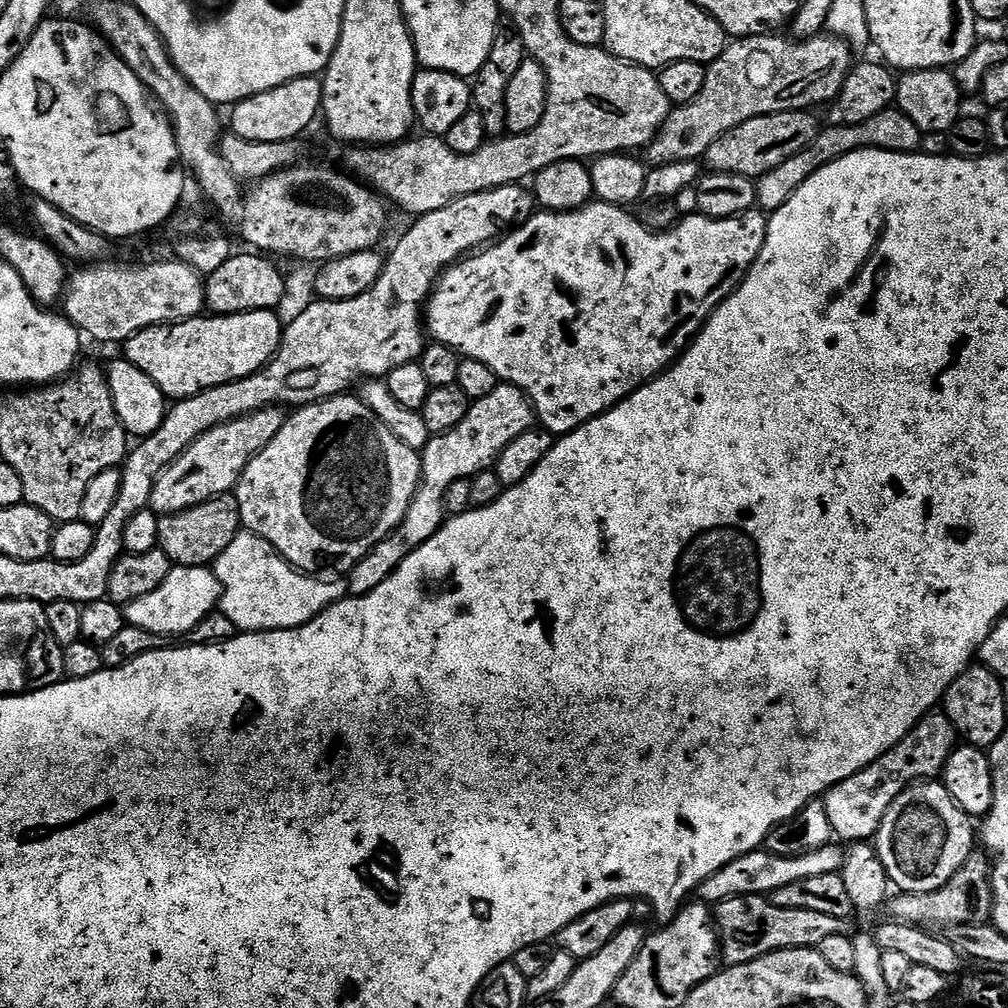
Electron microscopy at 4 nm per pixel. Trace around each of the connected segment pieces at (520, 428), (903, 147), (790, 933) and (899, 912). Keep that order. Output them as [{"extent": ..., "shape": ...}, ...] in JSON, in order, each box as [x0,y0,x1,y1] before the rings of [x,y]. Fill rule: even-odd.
[{"extent":[346,382,534,596],"shape":[[[500,382],[497,383],[494,394],[486,394],[486,398],[472,401],[471,410],[466,414],[466,418],[462,418],[462,422],[458,422],[458,426],[454,426],[454,430],[446,430],[442,434],[433,436],[424,451],[420,453],[420,481],[418,490],[410,502],[410,510],[406,510],[406,518],[402,518],[400,525],[386,539],[378,542],[374,550],[365,554],[346,573],[348,596],[365,596],[370,594],[370,590],[378,590],[378,586],[382,586],[382,582],[386,582],[386,578],[390,578],[390,574],[394,574],[394,570],[398,570],[398,566],[402,566],[402,562],[406,562],[406,558],[410,558],[410,554],[418,550],[418,546],[422,546],[427,540],[434,538],[434,534],[438,534],[438,530],[444,525],[446,519],[444,510],[446,490],[450,490],[452,483],[459,480],[471,480],[478,473],[489,471],[502,454],[502,450],[506,450],[506,446],[510,446],[510,442],[518,438],[518,434],[526,434],[526,430],[530,430],[533,426],[534,413],[528,396],[521,388]]]},{"extent":[755,106,922,214],"shape":[[[895,106],[882,110],[882,114],[874,114],[874,118],[861,124],[841,124],[839,122],[833,124],[833,128],[828,128],[825,132],[823,129],[807,148],[794,154],[794,158],[786,158],[782,166],[774,166],[774,170],[755,177],[756,208],[759,211],[765,214],[777,212],[782,206],[786,206],[786,202],[790,202],[790,198],[798,190],[798,186],[806,182],[806,178],[822,170],[822,166],[851,152],[857,152],[863,148],[877,148],[887,152],[920,152],[922,135],[920,128],[914,126],[914,122],[910,122],[910,118],[906,118],[906,114],[902,114]]]},{"extent":[714,896,850,966],"shape":[[[739,896],[723,900],[715,905],[714,919],[722,960],[728,966],[754,962],[766,954],[787,948],[819,949],[825,938],[845,934],[850,926],[848,920],[830,918],[830,914],[818,914],[814,910],[786,910],[782,906],[774,906],[768,896]]]},{"extent":[887,850,992,930],"shape":[[[974,850],[970,858],[942,886],[933,892],[906,892],[896,894],[887,901],[891,919],[901,924],[915,924],[925,930],[947,930],[963,924],[986,924],[992,919],[992,864],[983,851]],[[896,896],[896,897],[895,897]],[[941,928],[941,929],[940,929]]]}]

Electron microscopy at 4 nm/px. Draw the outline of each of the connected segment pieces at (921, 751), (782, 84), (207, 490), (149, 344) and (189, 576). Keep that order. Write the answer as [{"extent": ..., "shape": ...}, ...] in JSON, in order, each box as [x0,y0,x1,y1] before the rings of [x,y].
[{"extent":[822,710,957,842],"shape":[[[940,710],[929,712],[908,731],[902,742],[858,770],[858,774],[838,782],[829,792],[824,793],[822,799],[826,806],[826,815],[830,817],[833,837],[844,842],[871,841],[882,826],[882,818],[886,818],[886,810],[890,810],[894,798],[898,798],[902,790],[920,780],[936,780],[957,747],[956,728],[950,718]]]},{"extent":[646,34,854,166],"shape":[[[769,34],[766,36],[745,36],[743,38],[733,39],[728,47],[724,49],[724,53],[722,53],[713,64],[707,65],[706,86],[702,90],[702,94],[698,94],[698,98],[694,98],[694,102],[673,107],[672,111],[669,112],[666,122],[656,131],[655,138],[648,144],[646,149],[647,163],[655,166],[658,164],[669,164],[670,162],[686,162],[687,160],[699,161],[707,154],[709,146],[714,142],[718,142],[718,138],[722,138],[722,134],[726,134],[730,130],[742,126],[742,122],[750,122],[750,118],[758,118],[762,114],[812,110],[815,109],[815,104],[831,105],[833,101],[835,101],[837,94],[842,90],[842,86],[848,77],[848,71],[852,69],[854,63],[854,57],[852,57],[852,55],[854,55],[853,49],[845,42],[845,40],[839,40],[837,36],[831,34],[821,34],[814,38],[810,38],[809,40],[798,40],[795,38],[783,40],[782,37],[783,35],[780,34]]]},{"extent":[148,407,285,517],"shape":[[[283,407],[263,408],[202,434],[169,468],[165,468],[158,482],[154,482],[148,507],[161,517],[190,510],[190,506],[198,506],[215,496],[229,495],[250,461],[275,438],[278,430],[282,430],[285,419]]]},{"extent":[123,310,282,401],"shape":[[[272,310],[239,312],[233,316],[208,314],[194,320],[156,324],[152,328],[143,328],[141,332],[136,332],[131,338],[123,341],[123,355],[134,366],[138,366],[138,370],[142,370],[142,374],[146,374],[146,378],[150,378],[154,386],[158,386],[158,390],[162,390],[164,397],[173,401],[185,400],[187,396],[196,396],[202,390],[229,384],[260,371],[271,360],[280,345],[282,320],[280,324],[276,315],[277,313]]]},{"extent":[123,567,220,638],"shape":[[[173,567],[172,573],[168,575],[166,582],[162,582],[162,586],[158,586],[158,590],[123,605],[124,618],[131,627],[141,628],[150,634],[179,638],[183,632],[194,630],[198,622],[217,611],[219,602],[220,583],[211,567]]]}]

